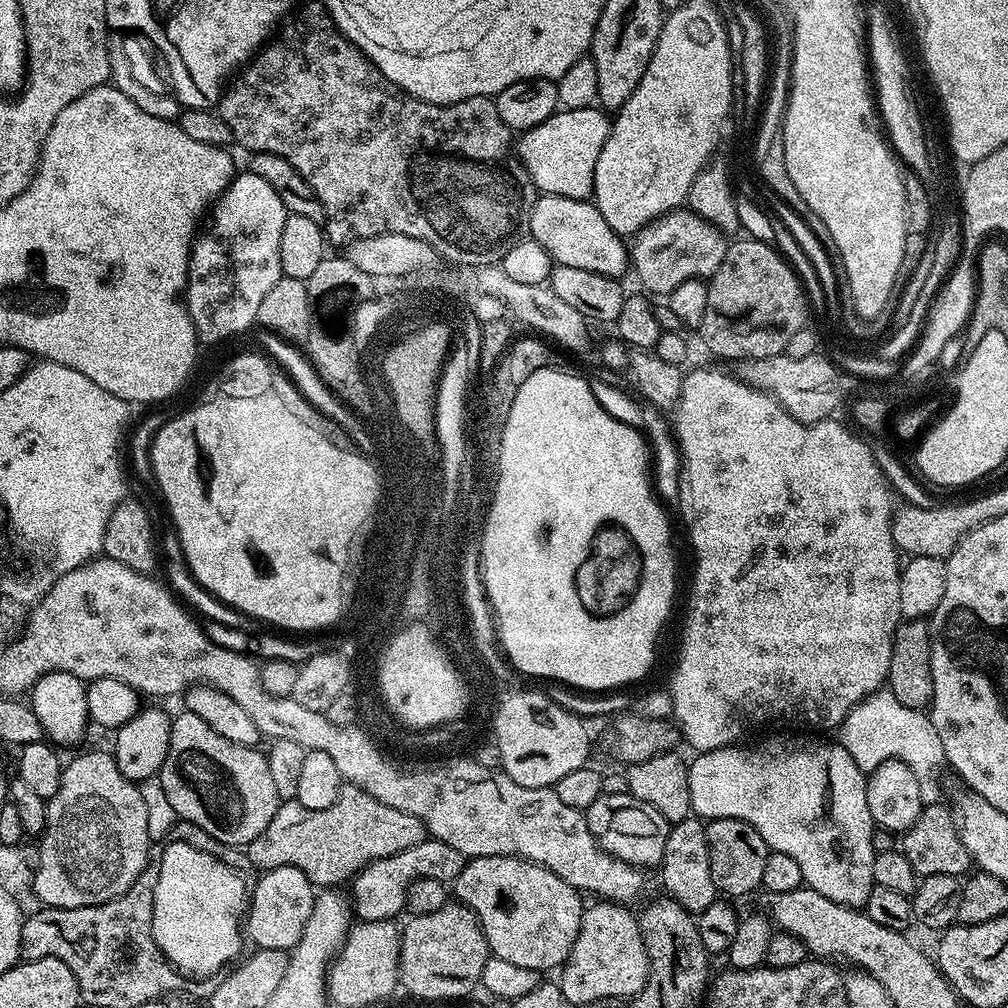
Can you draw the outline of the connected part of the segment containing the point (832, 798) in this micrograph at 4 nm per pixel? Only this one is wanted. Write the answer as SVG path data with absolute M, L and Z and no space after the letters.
M776 736L773 740L747 744L691 757L688 777L693 813L708 822L727 816L745 820L762 834L768 849L790 854L790 858L802 866L802 878L807 887L818 890L818 894L830 898L830 902L863 909L874 887L873 867L877 854L872 845L874 825L870 805L866 802L866 773L858 770L854 758L850 758L839 742L827 744L824 740L803 740L800 736Z

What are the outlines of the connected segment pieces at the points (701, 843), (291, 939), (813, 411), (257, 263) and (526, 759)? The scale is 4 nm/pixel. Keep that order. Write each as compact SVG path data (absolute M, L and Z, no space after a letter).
M695 815L671 825L666 838L666 850L658 865L660 880L671 899L677 900L688 912L699 914L718 899L714 878L710 878L708 830L703 819Z
M294 866L269 868L261 876L264 877L250 888L246 909L247 939L251 943L253 940L256 948L288 952L296 945L298 938L302 938L302 930L306 930L310 910L314 910L317 889L306 874Z
M783 354L761 360L741 360L738 375L752 388L772 396L794 419L803 424L827 420L840 404L840 378L842 372L828 356L823 354L806 358L790 358Z
M247 170L233 176L222 195L211 205L207 213L208 224L192 241L192 253L188 263L188 286L184 290L184 304L194 322L194 330L199 343L216 344L219 340L228 340L247 333L256 324L258 306L262 298L274 287L282 275L282 258L278 249L282 243L282 226L286 224L289 213L282 206L270 182L258 178L258 174Z
M534 690L531 696L516 696L512 701L502 702L498 718L490 721L490 728L496 731L494 741L502 750L501 769L518 786L551 788L558 778L571 774L573 770L589 763L588 751L592 740L581 717L550 700L544 692Z

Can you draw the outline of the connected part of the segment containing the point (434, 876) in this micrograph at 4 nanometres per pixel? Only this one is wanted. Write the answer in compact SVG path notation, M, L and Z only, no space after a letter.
M427 838L408 850L402 850L398 854L387 856L381 860L373 860L362 871L357 872L350 881L350 887L352 887L352 896L350 892L351 907L360 920L392 920L399 912L405 911L406 894L408 887L413 882L416 880L455 881L456 875L464 868L465 863L465 857L461 856L458 850L454 850L454 846L446 846L446 842Z

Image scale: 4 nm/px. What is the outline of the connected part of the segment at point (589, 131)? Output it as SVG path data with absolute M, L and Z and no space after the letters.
M599 106L558 110L546 122L519 133L514 152L541 193L587 200L594 186L594 166L612 129L609 113Z

